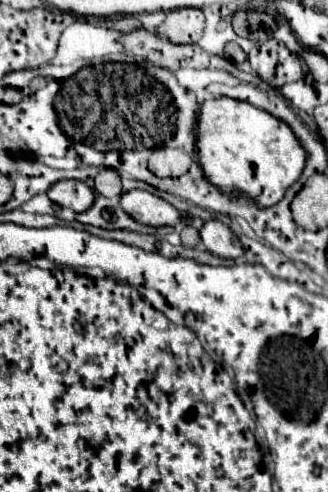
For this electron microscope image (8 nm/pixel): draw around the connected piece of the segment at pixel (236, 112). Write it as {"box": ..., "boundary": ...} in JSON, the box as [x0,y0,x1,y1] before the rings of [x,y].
{"box":[195,97,305,207],"boundary":[[[219,97],[201,103],[195,137],[197,161],[205,179],[227,195],[245,195],[259,207],[281,201],[305,167],[305,149],[297,143],[291,127],[245,101]]]}

